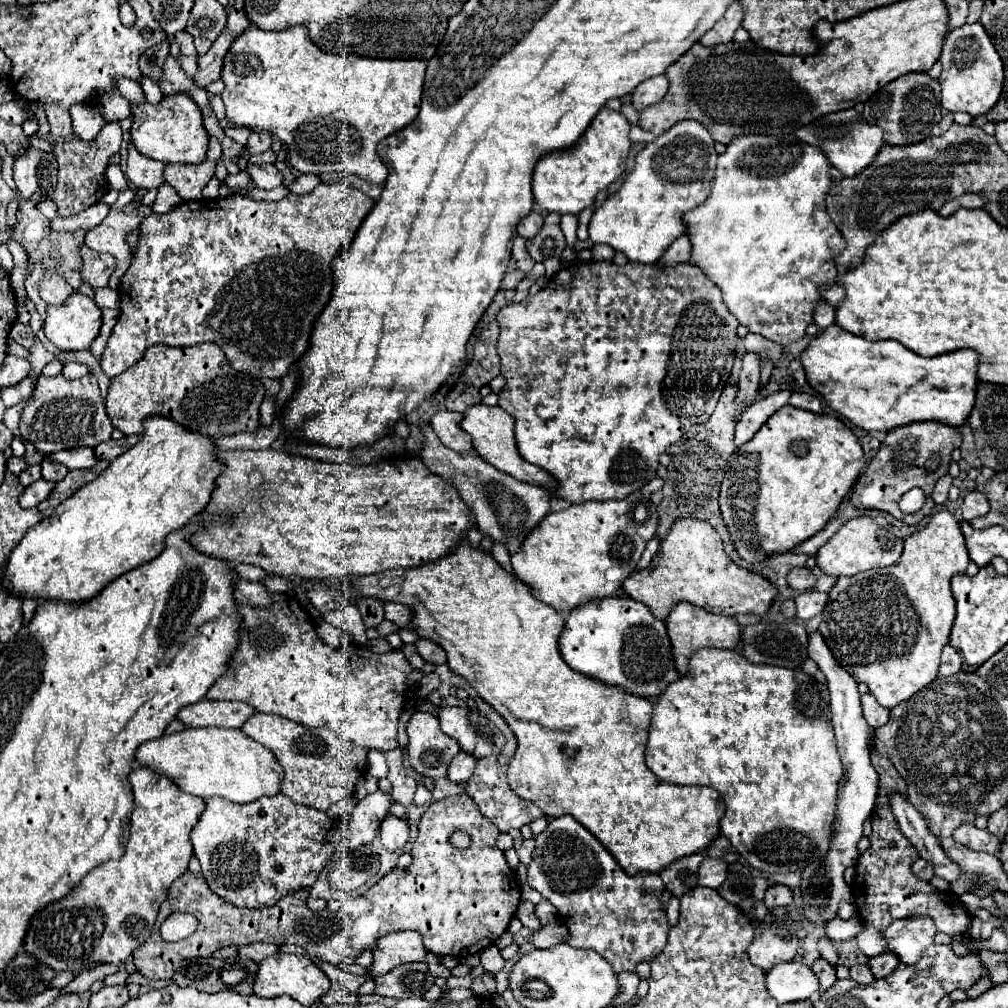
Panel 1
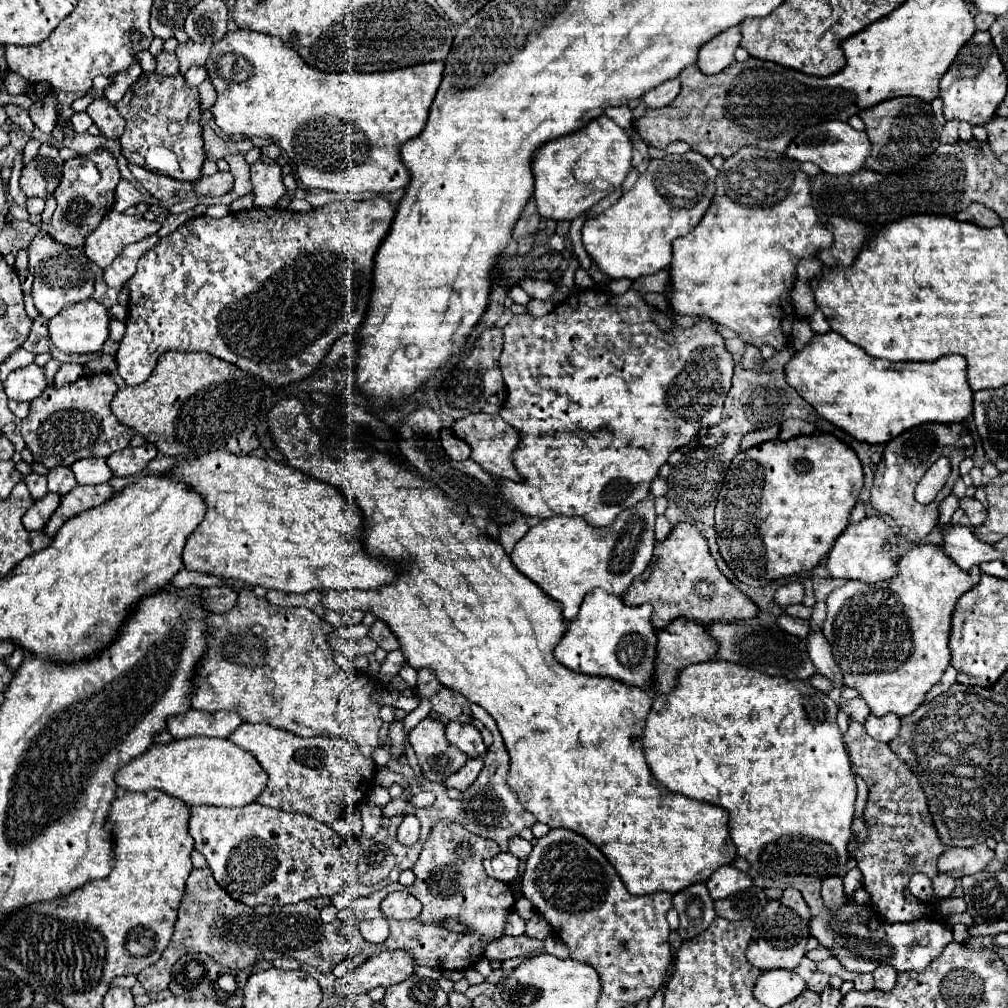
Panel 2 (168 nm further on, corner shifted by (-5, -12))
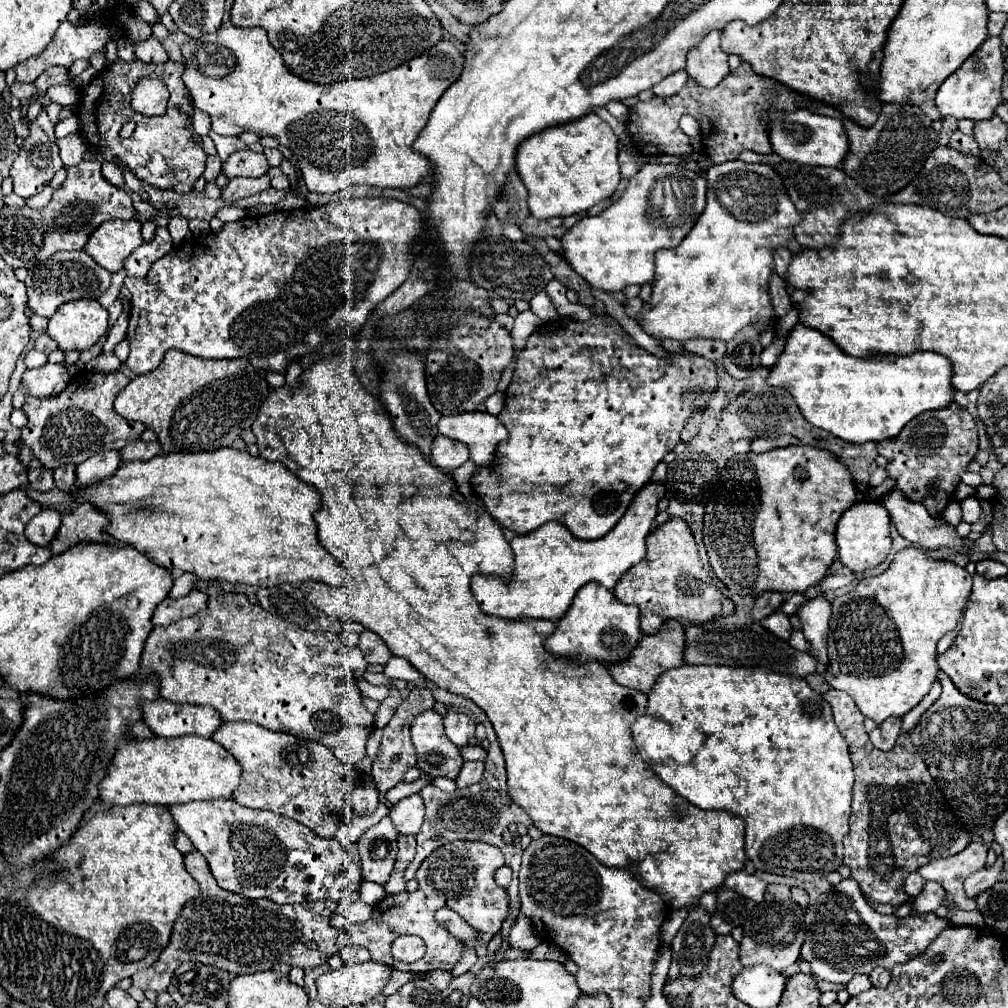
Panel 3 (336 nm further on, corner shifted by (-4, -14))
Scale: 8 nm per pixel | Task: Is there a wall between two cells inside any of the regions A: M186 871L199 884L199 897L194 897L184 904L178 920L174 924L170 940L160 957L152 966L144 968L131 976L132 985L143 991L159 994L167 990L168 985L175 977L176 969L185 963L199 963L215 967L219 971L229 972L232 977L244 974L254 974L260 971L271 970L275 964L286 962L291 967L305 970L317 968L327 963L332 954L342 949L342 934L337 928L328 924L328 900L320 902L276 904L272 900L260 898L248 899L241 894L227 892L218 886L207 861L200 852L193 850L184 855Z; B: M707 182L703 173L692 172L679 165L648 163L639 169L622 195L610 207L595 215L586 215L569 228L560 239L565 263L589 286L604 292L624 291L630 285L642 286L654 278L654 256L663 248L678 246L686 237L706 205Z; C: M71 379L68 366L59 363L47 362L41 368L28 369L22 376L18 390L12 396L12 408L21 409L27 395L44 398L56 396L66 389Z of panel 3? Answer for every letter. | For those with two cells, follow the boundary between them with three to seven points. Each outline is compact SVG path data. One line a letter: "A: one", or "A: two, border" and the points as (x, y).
A: one
B: one
C: one

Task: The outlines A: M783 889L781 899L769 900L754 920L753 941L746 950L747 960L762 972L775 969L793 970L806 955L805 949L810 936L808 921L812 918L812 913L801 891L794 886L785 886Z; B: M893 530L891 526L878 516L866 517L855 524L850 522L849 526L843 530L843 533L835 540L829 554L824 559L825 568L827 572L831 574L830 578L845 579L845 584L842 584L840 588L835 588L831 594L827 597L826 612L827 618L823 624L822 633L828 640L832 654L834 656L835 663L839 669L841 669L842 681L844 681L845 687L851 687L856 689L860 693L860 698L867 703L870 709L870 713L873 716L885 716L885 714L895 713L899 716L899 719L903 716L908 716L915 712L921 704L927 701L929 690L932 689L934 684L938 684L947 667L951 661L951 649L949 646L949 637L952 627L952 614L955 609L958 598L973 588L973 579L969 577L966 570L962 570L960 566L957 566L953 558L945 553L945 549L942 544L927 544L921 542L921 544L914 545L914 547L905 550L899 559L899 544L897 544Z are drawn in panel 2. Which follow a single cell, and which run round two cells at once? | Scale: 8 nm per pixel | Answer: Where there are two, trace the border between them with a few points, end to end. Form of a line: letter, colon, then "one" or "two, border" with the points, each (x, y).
A: two, border (780, 900), (784, 906), (807, 921)
B: two, border (900, 559), (897, 562), (896, 573), (888, 579), (873, 583), (852, 579), (846, 581)

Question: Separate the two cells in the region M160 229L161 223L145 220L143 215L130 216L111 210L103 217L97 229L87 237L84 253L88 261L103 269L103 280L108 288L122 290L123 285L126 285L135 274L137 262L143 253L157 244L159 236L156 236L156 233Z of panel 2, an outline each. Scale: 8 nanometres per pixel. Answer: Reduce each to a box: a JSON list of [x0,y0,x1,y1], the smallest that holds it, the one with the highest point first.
[[84,210,161,269],[103,234,159,290]]

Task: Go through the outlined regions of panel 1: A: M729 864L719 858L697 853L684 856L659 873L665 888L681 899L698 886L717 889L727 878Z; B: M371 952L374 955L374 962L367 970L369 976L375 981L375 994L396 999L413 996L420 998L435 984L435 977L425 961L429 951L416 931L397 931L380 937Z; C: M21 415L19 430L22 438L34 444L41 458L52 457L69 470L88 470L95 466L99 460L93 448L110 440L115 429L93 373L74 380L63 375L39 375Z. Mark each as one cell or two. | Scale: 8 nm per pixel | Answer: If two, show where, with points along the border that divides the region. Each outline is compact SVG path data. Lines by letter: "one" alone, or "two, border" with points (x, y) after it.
A: two, border (705, 856), (698, 866), (697, 883), (699, 885)
B: two, border (424, 961), (420, 960), (396, 965), (389, 971), (372, 978)
C: two, border (92, 449), (89, 446), (76, 446), (70, 449), (55, 451), (51, 456)

